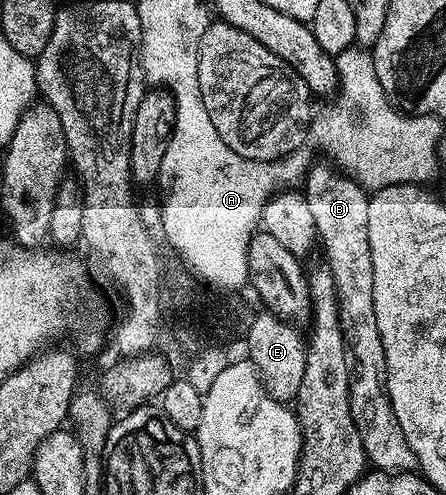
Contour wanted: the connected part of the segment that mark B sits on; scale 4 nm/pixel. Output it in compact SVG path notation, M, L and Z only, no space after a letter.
M312 163L307 169L301 191L313 214L318 243L327 255L325 266L333 274L337 286L339 321L351 366L349 406L353 422L361 434L368 465L380 472L415 472L419 467L409 446L401 422L393 414L387 393L385 346L381 346L381 330L377 330L377 314L373 311L373 254L369 254L369 196L363 187L330 163Z

